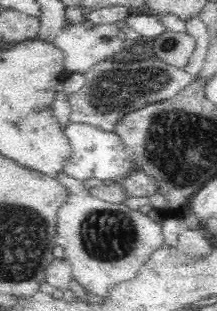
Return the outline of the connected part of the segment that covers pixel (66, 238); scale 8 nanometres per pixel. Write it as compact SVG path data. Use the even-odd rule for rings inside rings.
M57 172L55 179L67 190L68 196L65 202L59 206L56 219L57 240L63 240L65 244L65 256L71 263L72 277L81 284L86 292L106 295L106 290L113 284L121 282L123 279L130 279L137 274L139 267L149 259L155 252L157 246L164 242L165 235L161 230L159 222L154 222L141 214L139 210L131 210L126 204L112 204L99 198L94 198L85 190L80 180L71 178L64 172Z

